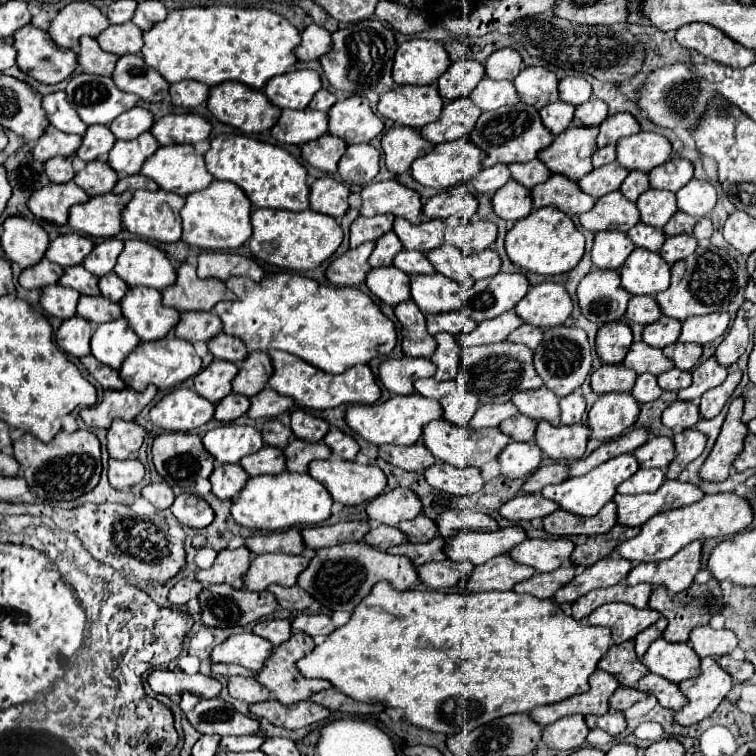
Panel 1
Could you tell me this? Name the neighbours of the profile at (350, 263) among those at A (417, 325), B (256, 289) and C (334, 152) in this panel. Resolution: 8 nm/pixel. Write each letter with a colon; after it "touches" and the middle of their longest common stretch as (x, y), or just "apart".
A: apart
B: touches (342, 286)
C: apart

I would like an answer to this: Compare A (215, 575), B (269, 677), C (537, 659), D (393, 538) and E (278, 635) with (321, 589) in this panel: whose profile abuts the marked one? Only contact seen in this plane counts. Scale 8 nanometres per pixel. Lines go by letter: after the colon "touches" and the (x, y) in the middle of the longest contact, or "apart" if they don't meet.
A: apart
B: apart
C: touches (373, 586)
D: touches (374, 546)
E: apart

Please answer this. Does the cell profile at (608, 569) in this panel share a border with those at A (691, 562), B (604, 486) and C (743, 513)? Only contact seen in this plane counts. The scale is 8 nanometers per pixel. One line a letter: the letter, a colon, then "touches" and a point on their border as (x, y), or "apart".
A: touches (628, 572)
B: apart
C: touches (622, 558)

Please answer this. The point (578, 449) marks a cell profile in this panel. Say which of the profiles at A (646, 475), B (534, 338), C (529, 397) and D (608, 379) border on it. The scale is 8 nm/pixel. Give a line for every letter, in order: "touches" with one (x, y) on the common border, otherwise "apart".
A: apart
B: apart
C: touches (549, 422)
D: apart

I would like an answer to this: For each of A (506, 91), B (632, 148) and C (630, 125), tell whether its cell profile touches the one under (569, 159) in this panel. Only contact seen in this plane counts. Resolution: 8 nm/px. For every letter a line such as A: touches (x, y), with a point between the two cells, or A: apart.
A: apart
B: apart
C: touches (596, 137)

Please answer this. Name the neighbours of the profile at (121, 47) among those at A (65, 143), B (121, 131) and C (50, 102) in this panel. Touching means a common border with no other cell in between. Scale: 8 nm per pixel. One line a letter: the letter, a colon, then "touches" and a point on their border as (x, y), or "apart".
A: apart
B: apart
C: apart

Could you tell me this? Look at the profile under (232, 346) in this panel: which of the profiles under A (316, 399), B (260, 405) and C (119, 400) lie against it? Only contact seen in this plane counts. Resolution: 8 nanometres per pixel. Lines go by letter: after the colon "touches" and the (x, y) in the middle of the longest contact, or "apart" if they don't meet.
A: apart
B: apart
C: apart

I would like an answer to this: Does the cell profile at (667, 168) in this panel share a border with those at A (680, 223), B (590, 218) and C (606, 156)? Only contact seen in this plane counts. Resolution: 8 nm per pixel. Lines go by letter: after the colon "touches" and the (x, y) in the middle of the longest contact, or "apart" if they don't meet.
A: apart
B: apart
C: apart

